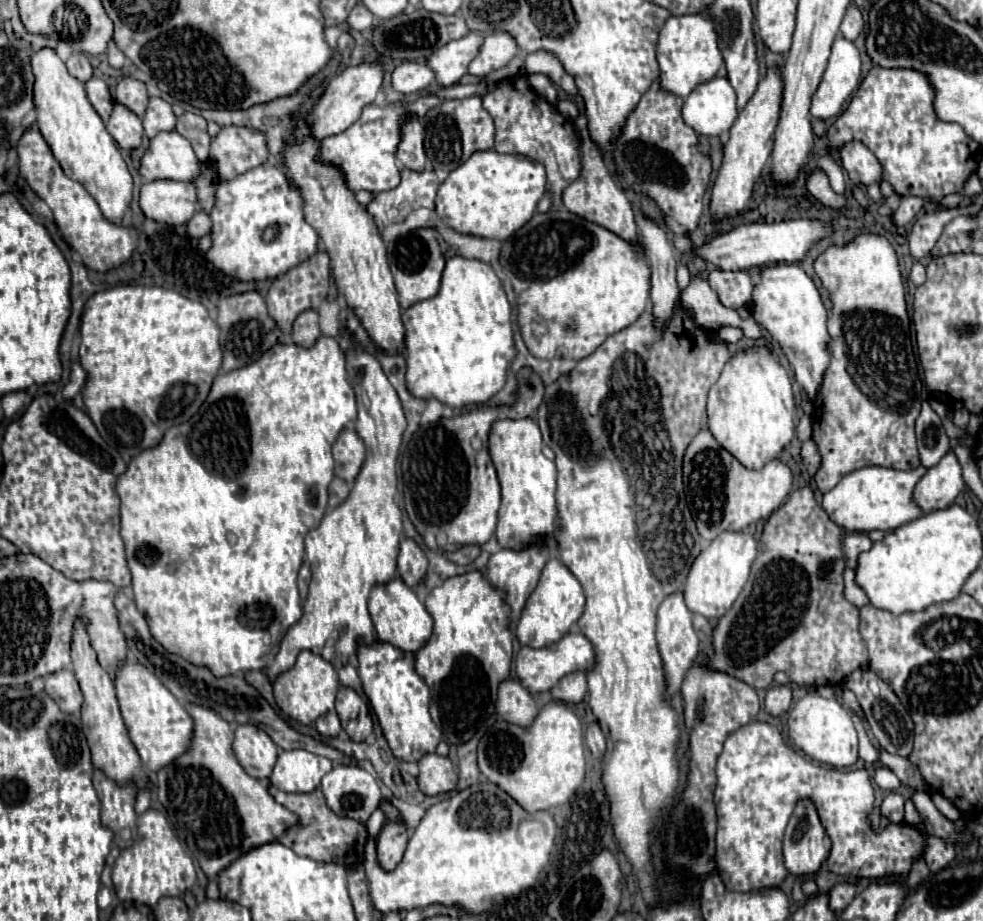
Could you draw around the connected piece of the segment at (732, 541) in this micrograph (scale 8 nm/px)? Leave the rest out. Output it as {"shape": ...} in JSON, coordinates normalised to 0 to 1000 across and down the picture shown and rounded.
{"shape":[[[733,579],[729,585],[725,585],[723,592],[711,600],[709,609],[705,609],[705,616],[699,624],[699,633],[695,637],[699,659],[719,672],[736,670],[758,637],[768,603],[770,587],[760,579]]]}

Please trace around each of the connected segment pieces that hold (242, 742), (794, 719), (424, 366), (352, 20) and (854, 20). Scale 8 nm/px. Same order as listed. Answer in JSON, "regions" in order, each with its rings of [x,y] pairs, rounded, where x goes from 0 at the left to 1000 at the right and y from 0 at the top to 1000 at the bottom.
{"regions":[[[[243,787],[239,794],[237,815],[243,831],[259,846],[272,848],[284,820],[276,800],[259,787]]],[[[831,752],[819,755],[803,772],[801,787],[803,787],[803,798],[809,805],[809,809],[815,811],[829,826],[835,826],[847,833],[864,833],[874,824],[872,794],[868,789],[864,774],[856,768],[851,759],[839,759]]],[[[463,277],[459,281],[455,281],[455,288],[453,288],[453,294],[451,294],[451,305],[449,305],[449,314],[443,322],[438,325],[432,325],[432,327],[426,327],[422,331],[418,331],[412,340],[410,340],[410,353],[414,357],[412,362],[412,379],[414,379],[414,414],[416,414],[416,422],[420,422],[420,429],[422,431],[432,431],[432,433],[447,433],[449,438],[457,440],[457,442],[471,442],[471,440],[479,440],[479,438],[495,438],[506,425],[512,422],[514,414],[516,414],[516,403],[518,403],[518,396],[520,392],[524,390],[526,385],[526,379],[524,379],[524,368],[522,368],[522,349],[520,349],[520,338],[522,338],[522,331],[512,314],[512,307],[508,303],[508,299],[504,296],[502,288],[499,286],[493,286],[493,283],[487,283],[487,281],[473,281],[469,277]]],[[[363,3],[353,18],[353,25],[361,34],[375,34],[379,29],[379,14],[369,3]]],[[[864,5],[862,14],[858,18],[858,25],[856,25],[856,36],[860,38],[860,42],[870,45],[876,36],[880,35],[880,31],[881,25],[877,14],[874,14],[874,10],[870,5]]]]}

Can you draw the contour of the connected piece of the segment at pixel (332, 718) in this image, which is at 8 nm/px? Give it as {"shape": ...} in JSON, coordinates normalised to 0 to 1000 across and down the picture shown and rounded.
{"shape":[[[335,772],[329,779],[325,779],[320,789],[329,800],[343,800],[347,794],[347,785],[345,785],[345,779],[341,772]]]}

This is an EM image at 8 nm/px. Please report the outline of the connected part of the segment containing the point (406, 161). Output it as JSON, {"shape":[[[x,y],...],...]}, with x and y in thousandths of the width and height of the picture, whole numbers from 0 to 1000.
{"shape":[[[422,125],[414,127],[412,134],[408,136],[408,153],[404,157],[404,170],[410,181],[420,186],[432,183],[434,170],[430,162],[430,149],[432,149],[432,142],[426,127]]]}

